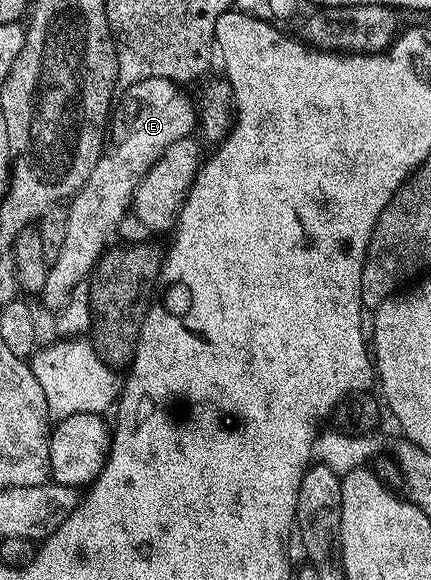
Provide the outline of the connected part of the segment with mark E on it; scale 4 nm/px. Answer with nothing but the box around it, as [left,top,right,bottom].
[42,78,197,308]

